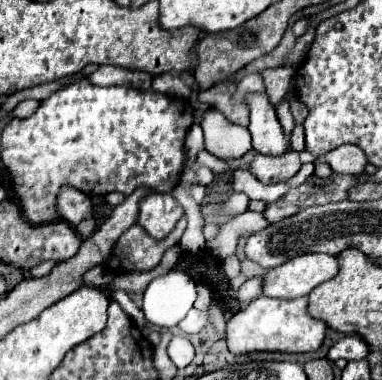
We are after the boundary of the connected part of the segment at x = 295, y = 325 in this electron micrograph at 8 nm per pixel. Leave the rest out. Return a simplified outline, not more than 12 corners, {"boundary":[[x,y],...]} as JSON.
{"boundary":[[259,296],[227,322],[249,352],[315,352],[325,322],[307,298]]}

